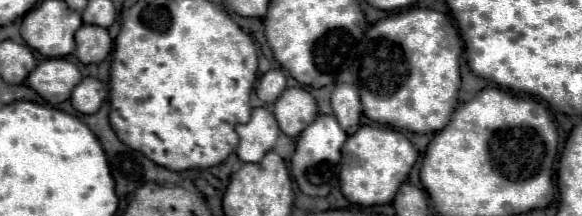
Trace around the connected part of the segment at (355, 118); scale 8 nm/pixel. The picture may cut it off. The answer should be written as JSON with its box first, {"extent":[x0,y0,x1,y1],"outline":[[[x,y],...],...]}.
{"extent":[332,83,362,135],"outline":[[[340,83],[332,91],[332,109],[334,115],[340,123],[340,127],[352,135],[360,127],[360,115],[362,115],[362,105],[358,97],[358,89],[350,83]]]}

